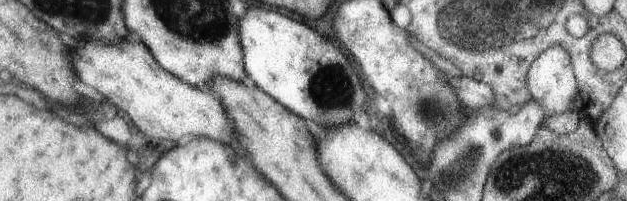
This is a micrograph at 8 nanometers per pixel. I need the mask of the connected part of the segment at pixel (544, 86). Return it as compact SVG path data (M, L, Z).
M560 45L549 46L530 63L525 74L525 81L531 99L539 103L546 114L557 115L572 110L572 103L577 92L577 82L571 58Z

